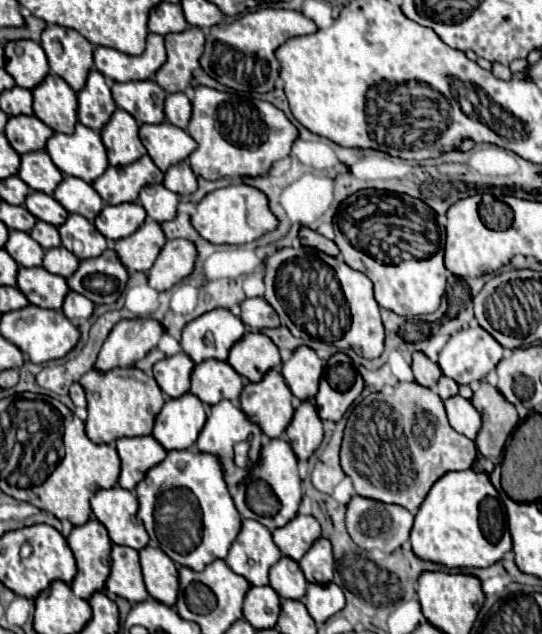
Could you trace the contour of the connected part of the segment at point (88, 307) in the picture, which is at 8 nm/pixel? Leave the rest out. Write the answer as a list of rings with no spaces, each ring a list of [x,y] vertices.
[[[68,292],[64,306],[62,306],[62,312],[70,320],[86,320],[94,312],[94,302],[90,298],[84,298],[82,294]]]

